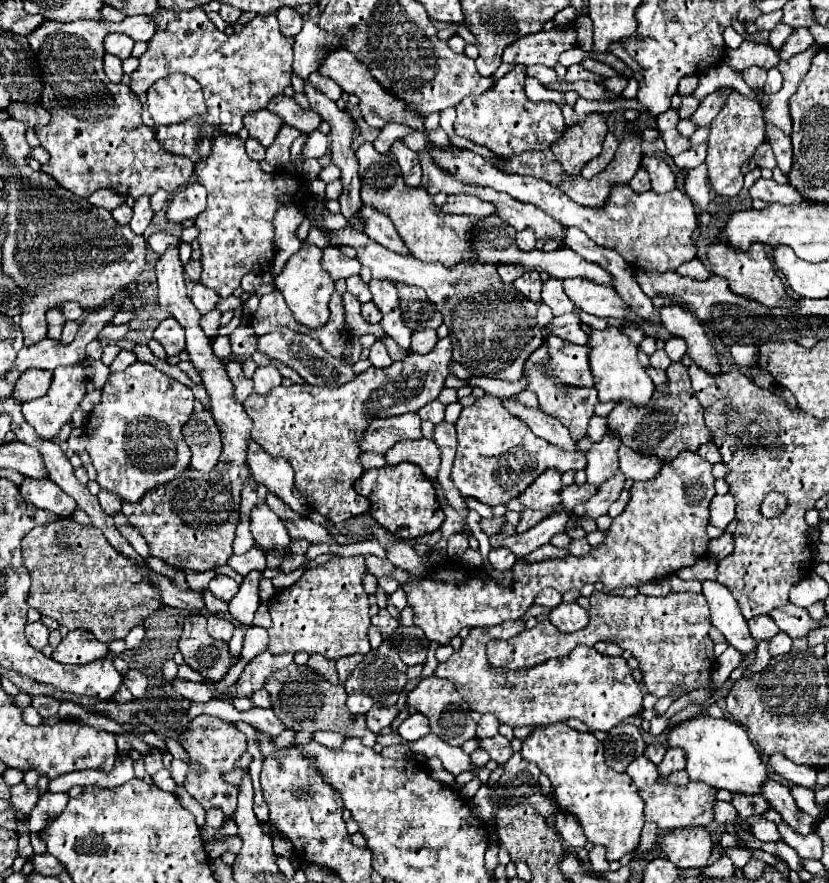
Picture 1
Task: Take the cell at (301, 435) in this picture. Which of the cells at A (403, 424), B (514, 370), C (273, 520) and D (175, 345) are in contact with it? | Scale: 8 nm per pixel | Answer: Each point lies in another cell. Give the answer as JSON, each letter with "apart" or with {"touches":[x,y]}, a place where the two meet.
{"A":{"touches":[372,421]},"B":{"touches":[452,348]},"C":"apart","D":"apart"}

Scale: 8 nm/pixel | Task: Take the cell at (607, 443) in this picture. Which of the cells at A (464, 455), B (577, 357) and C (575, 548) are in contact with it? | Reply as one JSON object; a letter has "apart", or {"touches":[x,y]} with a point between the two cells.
{"A":{"touches":[586,460]},"B":"apart","C":"apart"}

